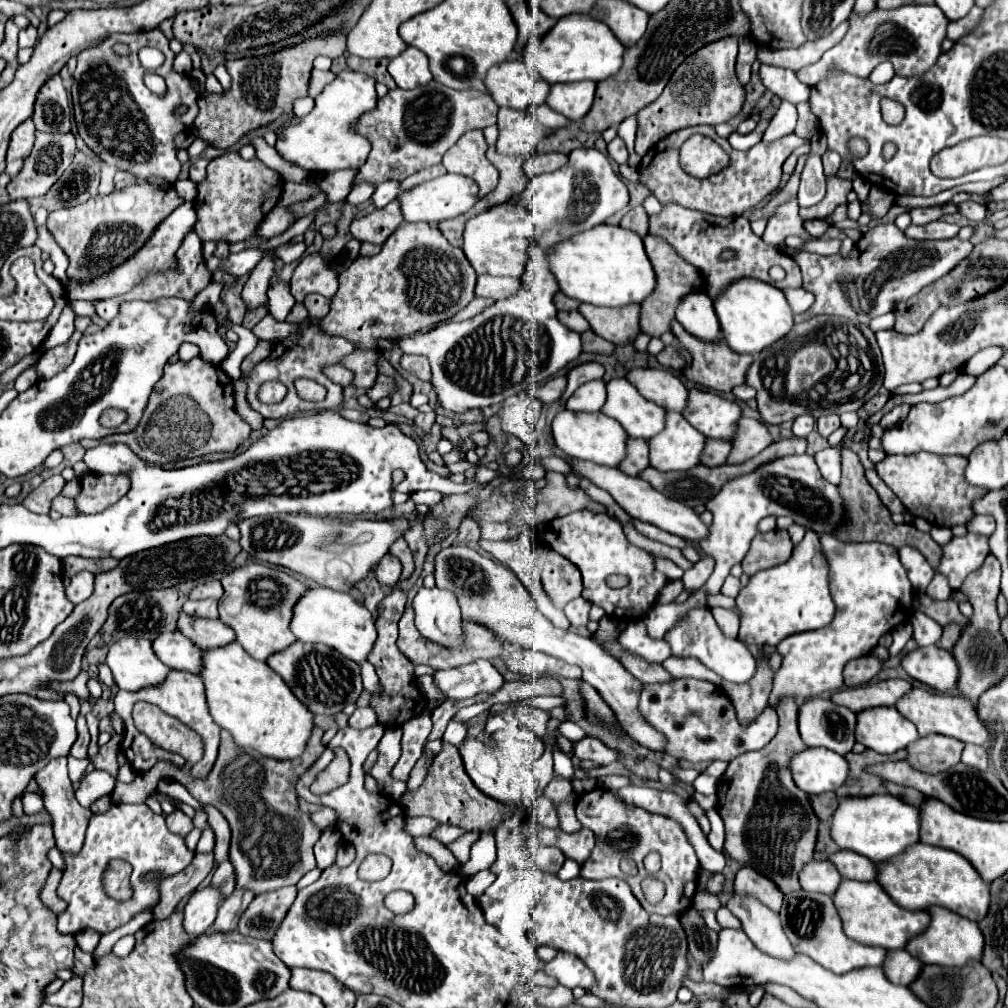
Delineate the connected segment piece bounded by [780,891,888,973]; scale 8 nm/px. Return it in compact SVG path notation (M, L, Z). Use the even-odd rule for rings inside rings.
M808 891L788 893L784 897L780 921L782 921L786 937L792 941L798 953L812 957L816 963L820 963L822 967L834 973L848 973L852 969L862 969L862 967L882 967L886 961L886 955L888 955L886 949L862 945L844 933L842 919L830 895L808 893Z

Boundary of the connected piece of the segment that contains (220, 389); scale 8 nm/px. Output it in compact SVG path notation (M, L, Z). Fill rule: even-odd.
M200 357L168 363L164 375L154 385L144 423L132 433L112 435L112 439L106 437L104 441L132 445L134 453L152 465L166 465L170 461L202 457L208 453L234 453L250 437L250 425L234 411L232 393L232 379L218 365L202 361ZM206 421L212 425L208 437Z

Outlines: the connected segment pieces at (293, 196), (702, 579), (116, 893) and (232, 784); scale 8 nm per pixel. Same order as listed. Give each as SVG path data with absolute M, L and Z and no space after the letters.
M286 183L280 205L294 205L302 199L316 195L318 191L320 191L320 187L316 183Z
M704 557L702 561L698 561L698 563L685 571L682 580L688 592L697 591L706 583L714 569L714 565L713 559Z
M112 859L102 875L106 895L110 895L116 901L128 901L133 895L128 879L130 879L130 865L120 859Z
M320 727L314 729L308 749L296 761L276 761L256 753L254 749L236 745L232 735L222 731L216 765L204 781L188 781L186 769L172 769L172 765L156 763L150 773L136 775L132 783L118 783L112 799L116 803L144 803L146 795L154 793L162 777L176 779L188 787L188 793L196 801L216 807L228 819L232 829L230 863L236 869L236 889L248 889L254 895L260 895L286 885L296 885L310 869L316 867L312 847L320 837L320 829L312 825L310 815L298 811L296 781L324 751L320 743L322 733L324 731Z

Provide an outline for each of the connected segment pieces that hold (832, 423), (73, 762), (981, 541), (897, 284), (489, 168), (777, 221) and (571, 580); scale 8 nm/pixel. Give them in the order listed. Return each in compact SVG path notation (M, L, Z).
M826 415L818 419L818 431L822 437L828 437L832 431L836 431L840 427L840 419L838 415Z
M68 757L68 769L70 769L70 779L72 779L72 783L80 783L80 779L86 775L86 767L88 767L88 765L90 765L88 759L78 761L78 759Z
M966 533L964 537L952 537L946 545L942 545L942 559L934 573L946 575L950 589L960 589L968 573L976 571L988 553L986 535Z
M880 223L862 235L848 261L840 255L822 257L816 253L796 253L794 261L798 261L802 269L802 287L814 293L816 301L806 313L796 315L794 321L802 323L824 313L870 325L874 317L892 311L896 303L908 301L924 287L948 275L972 253L972 249L974 245L970 241L960 241L956 237L952 241L914 241L908 239L894 223Z
M474 129L464 133L442 159L450 173L472 177L480 185L480 197L488 195L498 185L498 169L486 159L486 149L488 145L482 129Z
M792 197L786 203L780 203L768 221L768 227L762 235L762 241L766 245L772 245L772 247L780 245L788 235L796 235L796 237L802 237L804 241L810 241L812 235L806 233L796 211L798 211L798 197Z
M548 549L542 565L542 587L556 609L564 609L568 601L580 597L582 577L572 561Z

